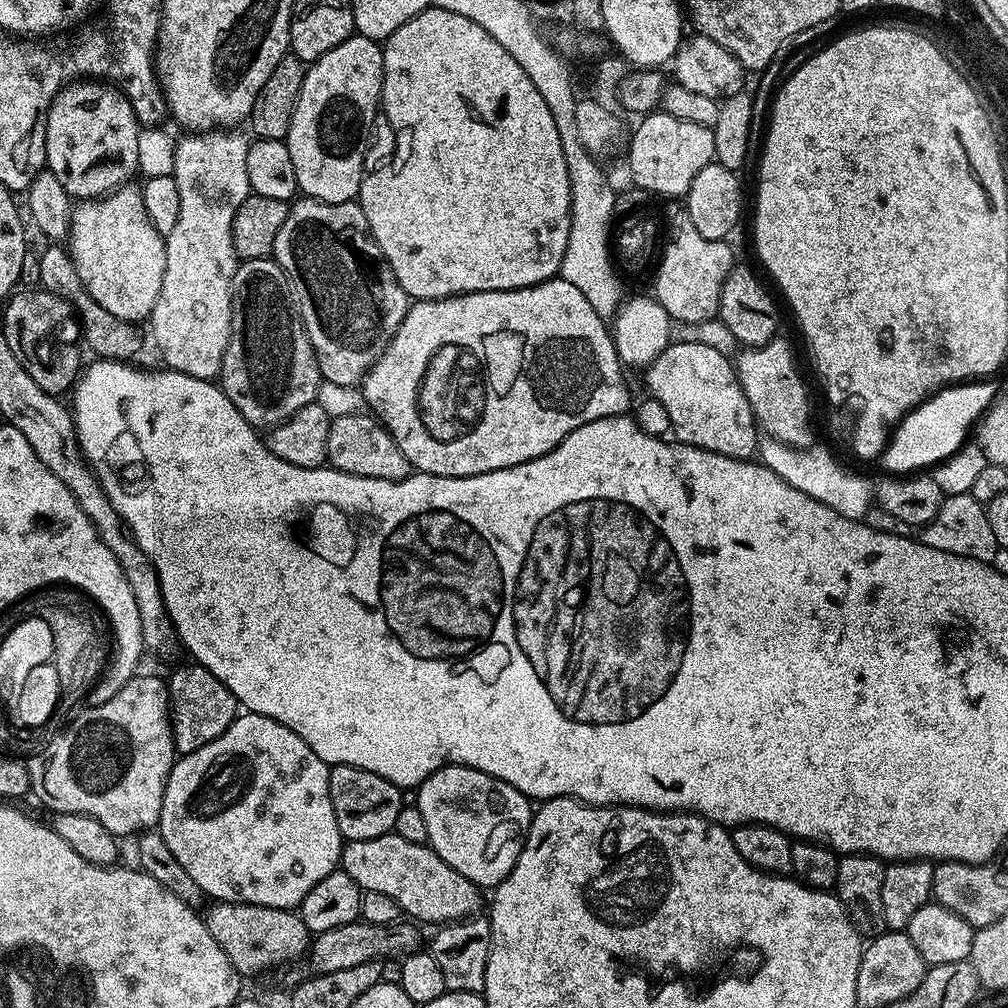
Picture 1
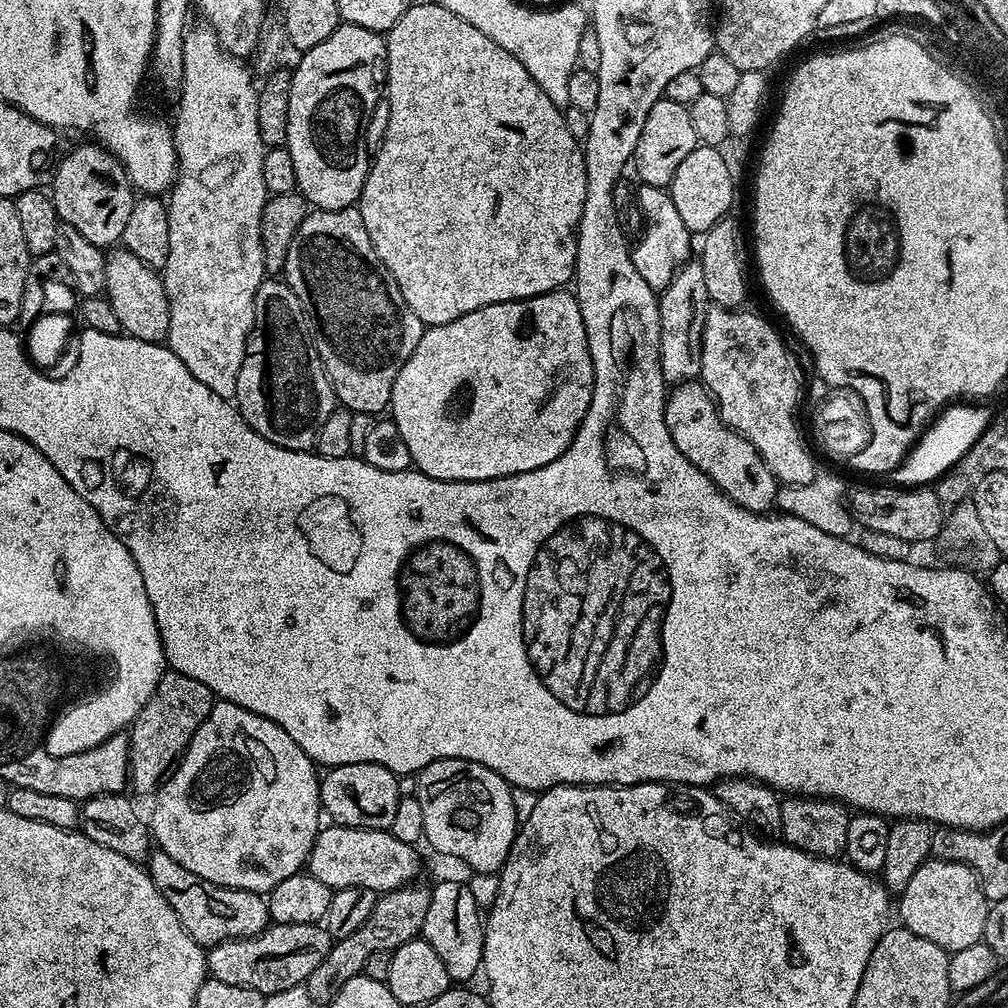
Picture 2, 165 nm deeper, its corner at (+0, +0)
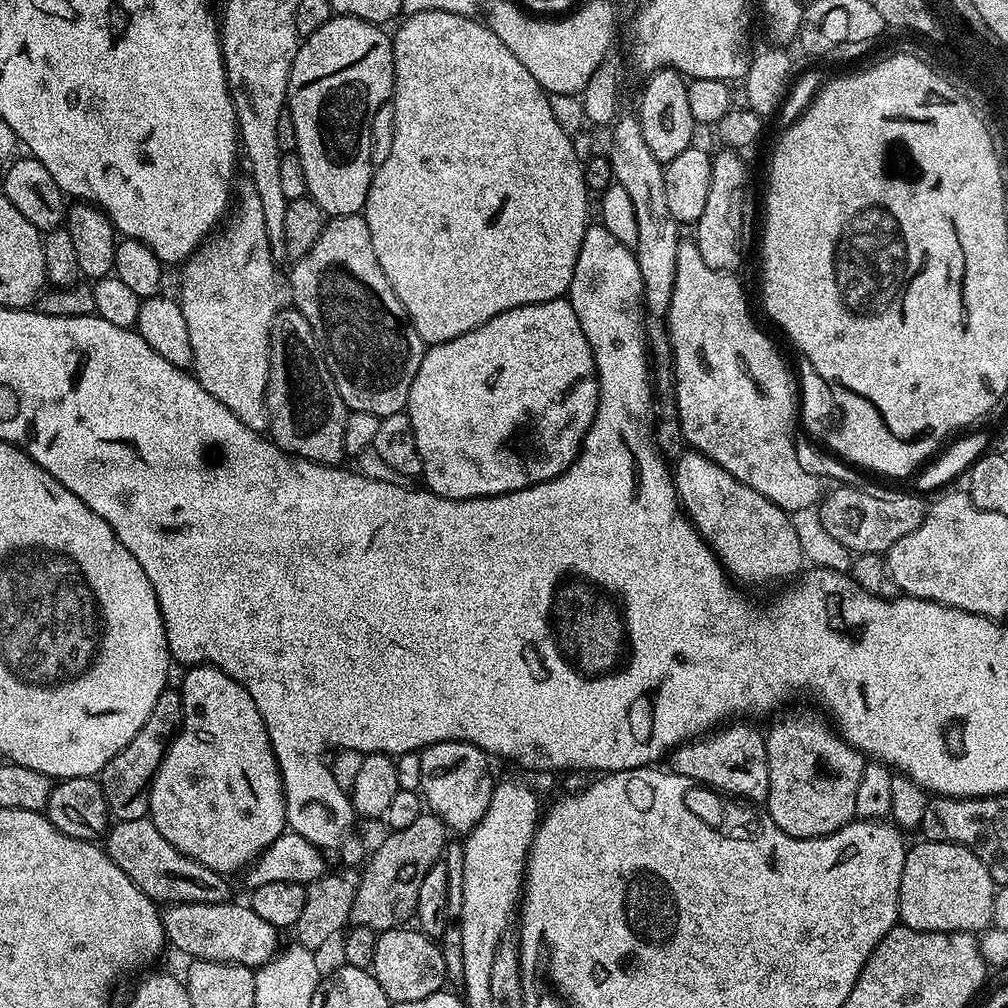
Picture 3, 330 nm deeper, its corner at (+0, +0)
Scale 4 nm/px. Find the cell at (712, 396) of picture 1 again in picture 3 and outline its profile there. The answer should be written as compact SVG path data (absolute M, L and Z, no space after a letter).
M695 450L681 452L674 461L672 481L676 483L676 497L680 499L684 515L692 521L696 533L707 542L725 572L737 585L772 584L775 580L791 581L801 575L806 561L802 546L798 542L798 534L794 534L791 515L770 502L770 498L758 494L758 490L750 490L750 486L738 482L734 474L722 470L722 466Z

